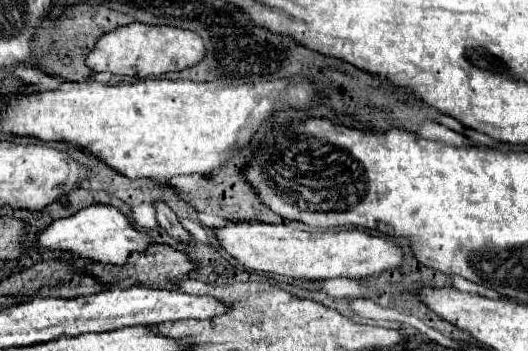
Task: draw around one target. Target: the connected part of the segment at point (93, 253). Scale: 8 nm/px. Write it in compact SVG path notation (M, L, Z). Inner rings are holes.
M91 205L77 211L71 217L55 219L35 241L35 247L41 251L69 251L73 257L95 263L123 265L131 251L145 251L151 245L147 231L135 229L131 221L111 205Z

